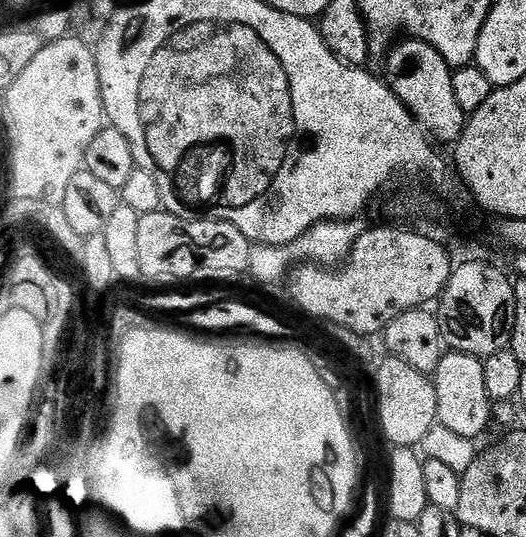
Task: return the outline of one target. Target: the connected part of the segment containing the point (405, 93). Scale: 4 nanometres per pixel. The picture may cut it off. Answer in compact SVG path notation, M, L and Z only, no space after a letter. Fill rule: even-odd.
M408 37L399 40L390 47L386 55L389 83L396 96L407 105L412 115L436 143L454 144L463 135L469 115L457 104L457 95L453 93L453 68L428 42L420 38Z

